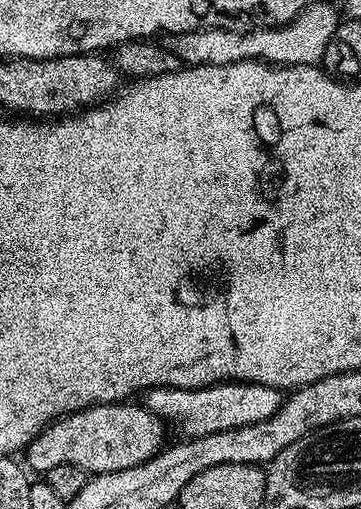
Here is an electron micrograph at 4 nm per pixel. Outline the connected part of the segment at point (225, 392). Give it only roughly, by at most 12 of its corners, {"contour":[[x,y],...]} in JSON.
{"contour":[[256,382],[157,386],[145,405],[184,439],[257,424],[284,395]]}

